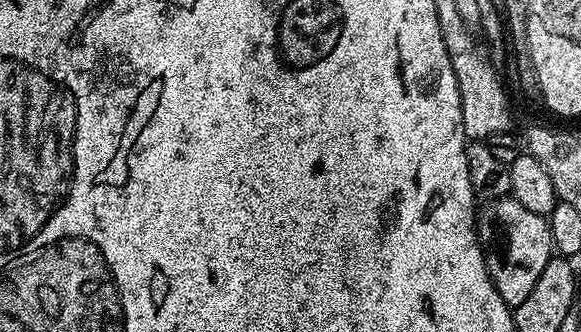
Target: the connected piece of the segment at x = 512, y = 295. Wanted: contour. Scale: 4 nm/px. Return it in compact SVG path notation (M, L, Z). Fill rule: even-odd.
M512 197L492 199L477 208L476 226L478 244L482 246L486 268L492 277L492 285L496 285L496 293L504 297L511 309L518 307L520 301L532 293L532 285L536 285L544 265L548 265L556 251L547 216L531 213Z

